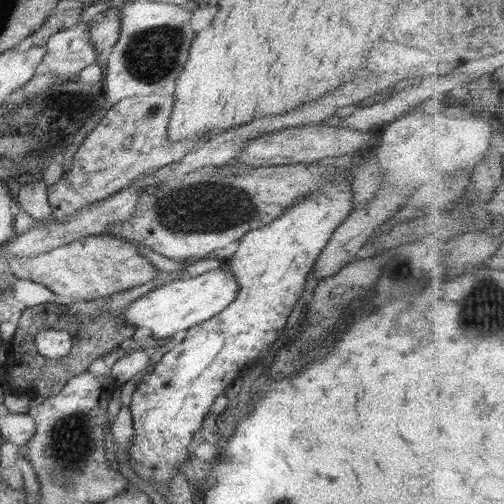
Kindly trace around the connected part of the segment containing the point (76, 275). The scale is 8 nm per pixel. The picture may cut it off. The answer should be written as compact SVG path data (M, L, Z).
M107 234L82 237L31 257L10 255L4 262L17 277L42 284L59 297L70 298L72 302L113 296L160 275L160 271L140 254L138 248L122 238Z

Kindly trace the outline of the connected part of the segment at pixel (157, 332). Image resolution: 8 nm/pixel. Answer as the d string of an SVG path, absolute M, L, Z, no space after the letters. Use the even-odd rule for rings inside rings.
M228 266L221 267L191 277L188 280L178 280L156 290L148 292L132 301L116 318L118 323L130 323L136 328L148 328L153 338L169 338L178 330L188 330L222 312L234 298L238 296L238 281Z

